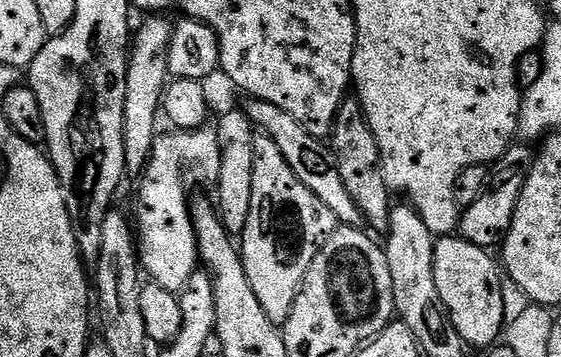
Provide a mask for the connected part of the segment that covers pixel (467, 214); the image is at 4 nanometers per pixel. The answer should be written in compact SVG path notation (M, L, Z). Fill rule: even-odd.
M513 144L494 163L491 170L491 182L487 186L485 196L474 204L469 204L459 220L458 237L469 244L480 246L482 250L490 251L491 246L502 247L507 239L509 228L513 224L513 214L517 212L517 200L521 200L521 192L525 188L525 180L535 163L536 151L527 144Z

